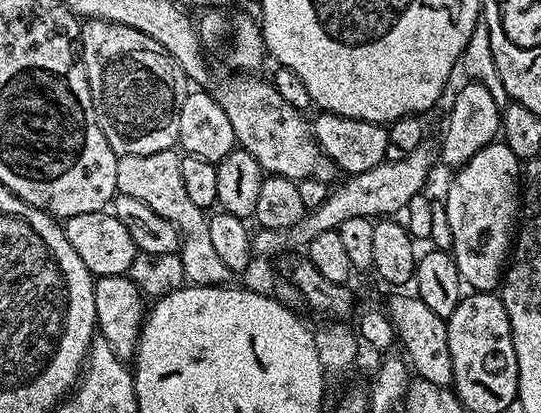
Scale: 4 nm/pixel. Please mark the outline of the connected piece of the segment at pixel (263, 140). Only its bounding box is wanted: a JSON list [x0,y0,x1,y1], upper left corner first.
[216,76,335,183]

